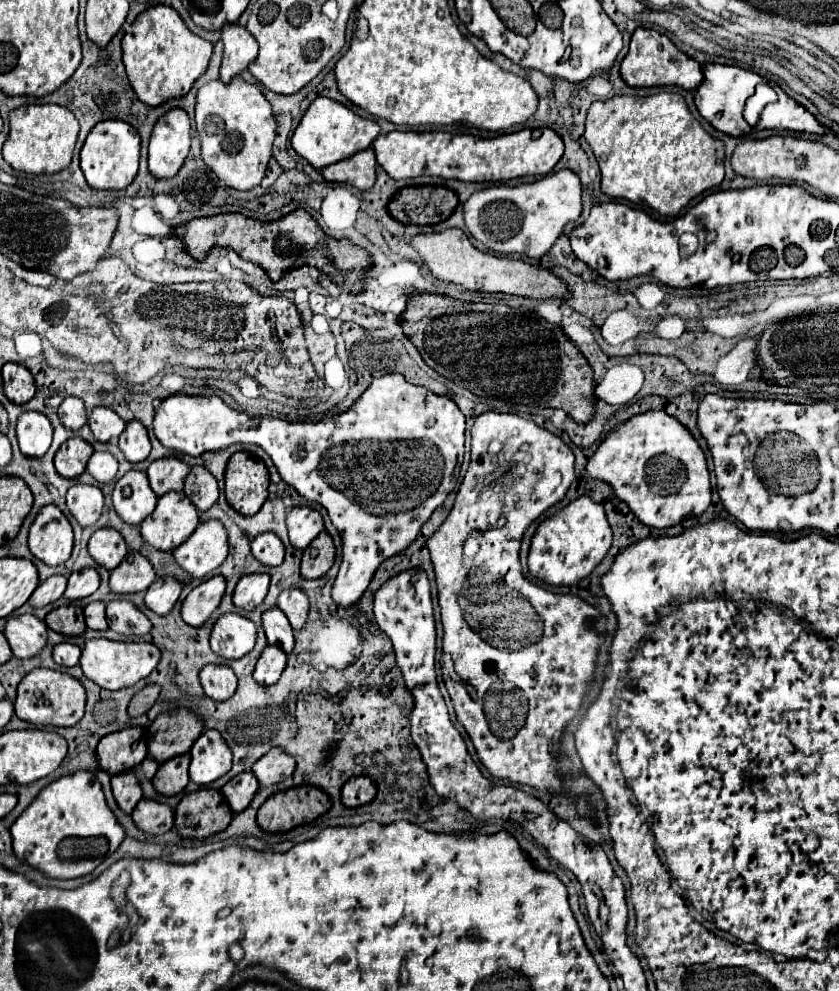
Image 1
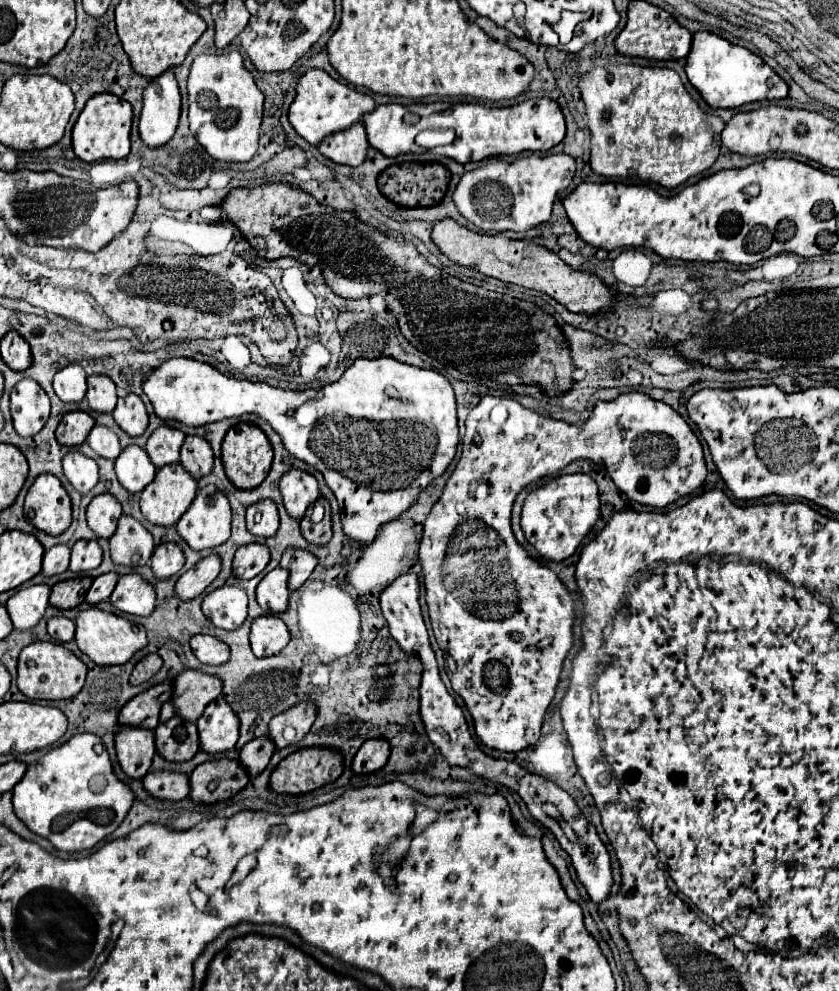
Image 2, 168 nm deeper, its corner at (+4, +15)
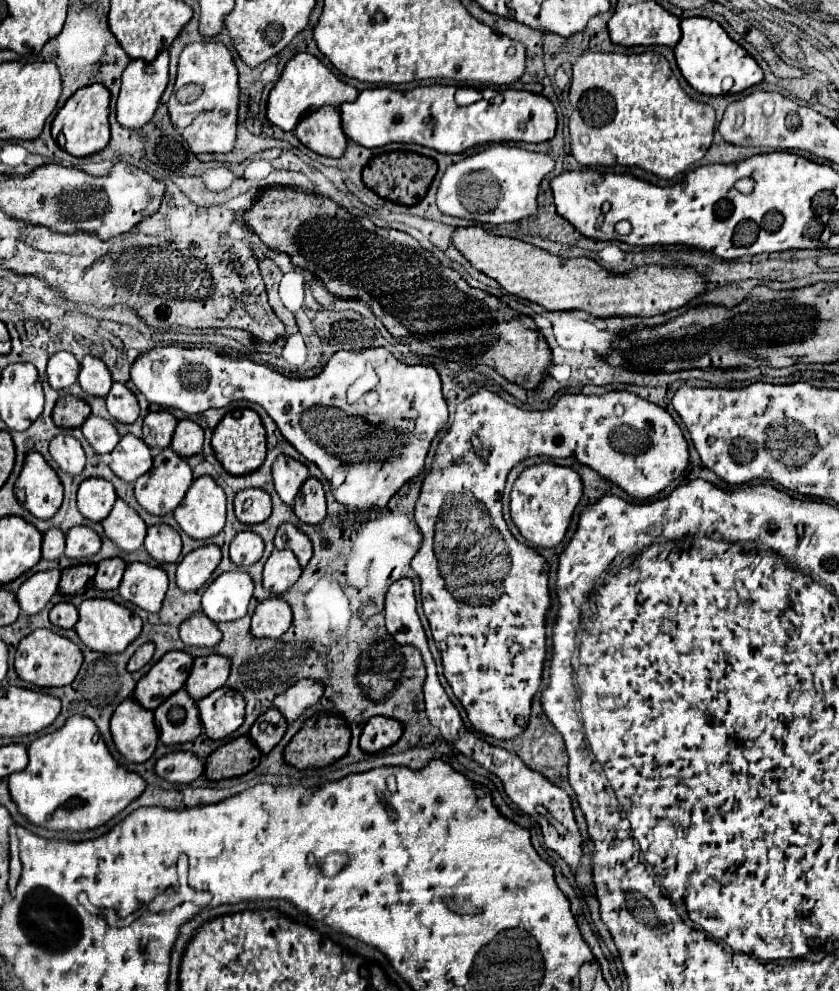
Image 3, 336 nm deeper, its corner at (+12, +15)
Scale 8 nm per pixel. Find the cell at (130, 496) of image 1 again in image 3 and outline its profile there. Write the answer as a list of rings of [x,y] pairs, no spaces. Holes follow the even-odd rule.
[[[127,434],[111,452],[109,466],[121,480],[135,482],[139,476],[143,476],[143,472],[149,472],[153,466],[153,456],[141,438]]]

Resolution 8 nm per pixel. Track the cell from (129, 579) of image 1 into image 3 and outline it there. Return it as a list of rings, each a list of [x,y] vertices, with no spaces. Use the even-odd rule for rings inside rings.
[[[117,498],[113,510],[101,524],[105,528],[105,534],[125,552],[133,552],[143,546],[147,526],[143,518],[121,498]]]

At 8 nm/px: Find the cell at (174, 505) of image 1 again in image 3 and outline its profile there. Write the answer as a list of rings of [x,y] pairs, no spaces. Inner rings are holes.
[[[165,448],[153,458],[153,468],[135,480],[135,498],[151,514],[163,516],[173,512],[193,482],[187,460],[175,450]]]

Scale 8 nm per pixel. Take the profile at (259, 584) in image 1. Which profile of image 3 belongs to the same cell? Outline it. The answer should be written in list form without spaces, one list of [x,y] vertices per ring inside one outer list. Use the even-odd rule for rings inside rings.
[[[249,530],[239,532],[231,540],[229,554],[237,566],[249,566],[249,564],[257,562],[259,556],[263,554],[263,540],[255,532],[249,532]]]

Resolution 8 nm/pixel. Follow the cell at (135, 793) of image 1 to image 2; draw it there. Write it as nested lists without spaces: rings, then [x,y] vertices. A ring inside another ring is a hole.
[[[119,728],[115,734],[115,750],[121,770],[133,780],[143,778],[155,756],[155,734],[153,730]]]

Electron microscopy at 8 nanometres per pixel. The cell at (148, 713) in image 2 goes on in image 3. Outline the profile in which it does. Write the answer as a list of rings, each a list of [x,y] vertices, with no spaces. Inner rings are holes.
[[[173,650],[163,656],[139,682],[133,692],[135,700],[143,704],[143,708],[155,710],[163,700],[183,688],[189,672],[191,672],[193,656],[183,650]]]

